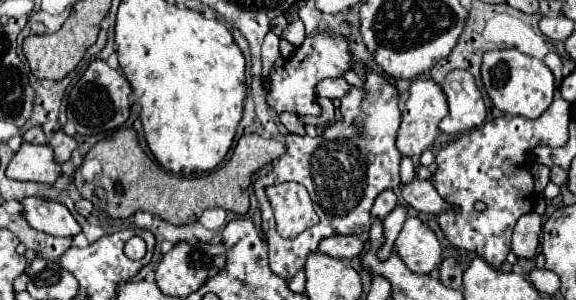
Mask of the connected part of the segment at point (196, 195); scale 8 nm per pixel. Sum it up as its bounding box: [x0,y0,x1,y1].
[74,129,286,225]

